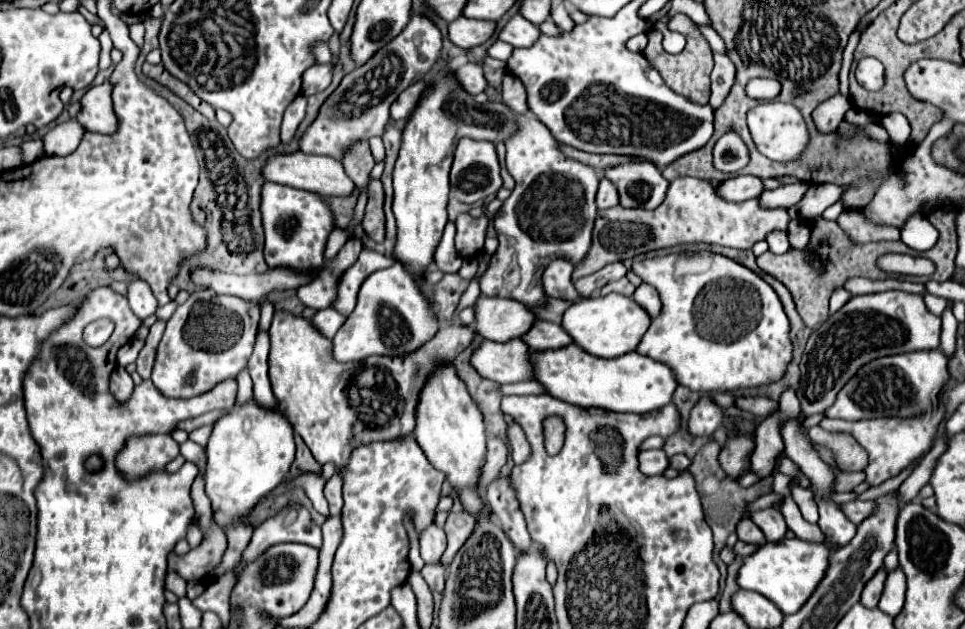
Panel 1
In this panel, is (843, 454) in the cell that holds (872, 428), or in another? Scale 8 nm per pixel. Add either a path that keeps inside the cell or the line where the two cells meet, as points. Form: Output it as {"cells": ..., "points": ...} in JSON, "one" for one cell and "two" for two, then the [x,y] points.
{"cells":"two","points":[[839,432],[847,432],[847,434],[852,434],[854,436],[855,442],[858,442],[859,446],[862,446],[863,450],[867,451],[869,458]]}

